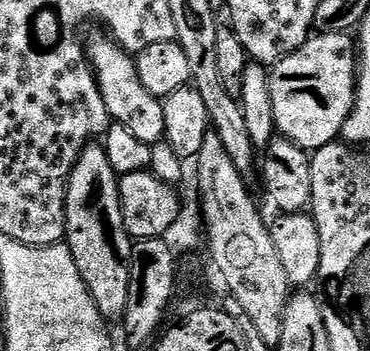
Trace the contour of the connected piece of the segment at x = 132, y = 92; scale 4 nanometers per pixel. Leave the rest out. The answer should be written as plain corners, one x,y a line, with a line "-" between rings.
102,36
95,43
86,47
87,57
91,60
91,69
99,82
99,91
105,100
108,119
116,126
129,128
137,140
147,146
155,146
164,141
165,112
160,98
153,96
145,84
141,84
141,76
135,67
135,58
119,47
118,42
110,36

